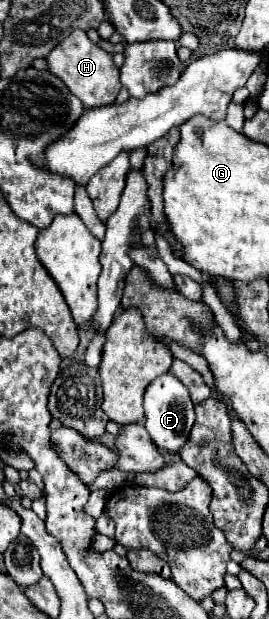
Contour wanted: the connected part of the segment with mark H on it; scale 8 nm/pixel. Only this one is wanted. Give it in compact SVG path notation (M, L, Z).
M74 30L68 38L64 38L50 54L48 54L48 66L50 72L62 78L62 82L76 94L84 108L98 108L112 104L120 92L120 80L118 80L118 66L114 64L114 56L102 50L98 44L94 44L84 30Z

